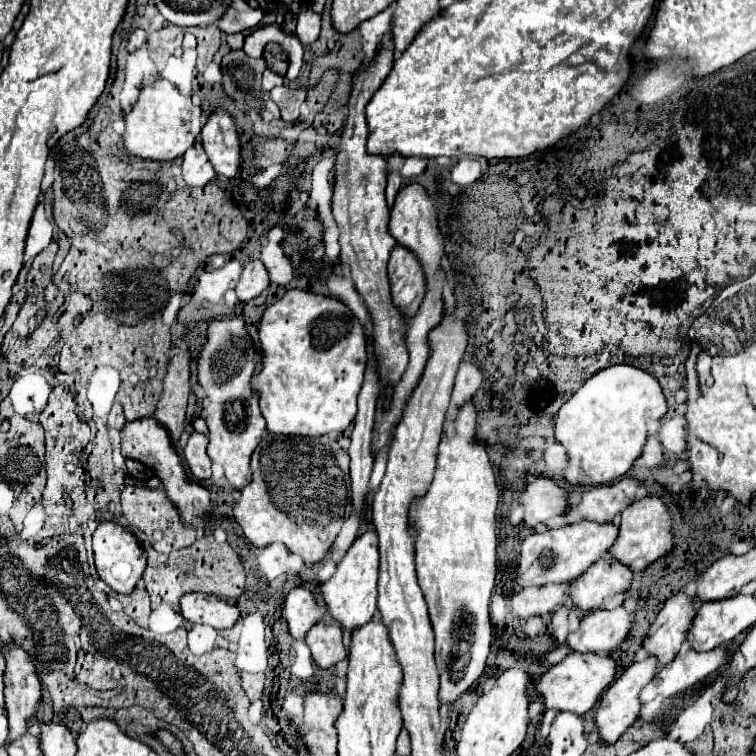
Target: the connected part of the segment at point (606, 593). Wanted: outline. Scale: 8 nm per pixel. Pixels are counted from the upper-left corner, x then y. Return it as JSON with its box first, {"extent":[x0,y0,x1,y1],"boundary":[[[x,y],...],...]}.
{"extent":[572,556,634,610],"boundary":[[[604,556],[588,572],[584,572],[572,588],[574,606],[582,610],[596,610],[606,598],[626,594],[634,572],[614,556]]]}

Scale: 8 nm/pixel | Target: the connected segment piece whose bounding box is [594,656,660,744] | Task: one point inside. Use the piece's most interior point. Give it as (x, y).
(619, 708)

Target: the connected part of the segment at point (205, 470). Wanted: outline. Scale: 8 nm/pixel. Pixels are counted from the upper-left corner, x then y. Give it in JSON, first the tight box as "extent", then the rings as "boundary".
{"extent":[184,432,212,480],"boundary":[[[198,432],[190,434],[188,444],[184,448],[184,458],[188,462],[188,468],[198,480],[208,480],[212,476],[212,464],[206,448],[208,448],[208,436]]]}

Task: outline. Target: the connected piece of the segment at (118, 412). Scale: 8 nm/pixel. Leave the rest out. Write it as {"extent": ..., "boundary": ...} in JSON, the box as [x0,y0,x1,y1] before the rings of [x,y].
{"extent":[108,402,126,430],"boundary":[[[116,402],[108,414],[108,428],[114,428],[114,430],[122,430],[126,424],[124,420],[124,414],[122,414],[122,406]]]}

